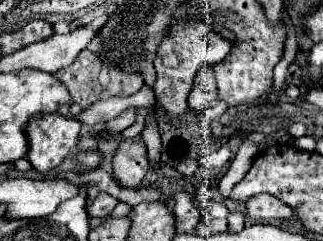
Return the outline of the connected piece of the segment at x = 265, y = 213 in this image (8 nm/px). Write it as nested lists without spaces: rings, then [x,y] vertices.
[[[258,194],[246,202],[252,220],[290,220],[294,210],[270,194]]]

